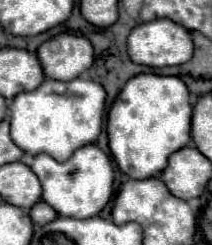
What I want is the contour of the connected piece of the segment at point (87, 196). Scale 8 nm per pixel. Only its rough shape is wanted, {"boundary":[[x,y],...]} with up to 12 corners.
{"boundary":[[96,144],[66,162],[48,154],[32,170],[60,216],[98,216],[114,186]]}

